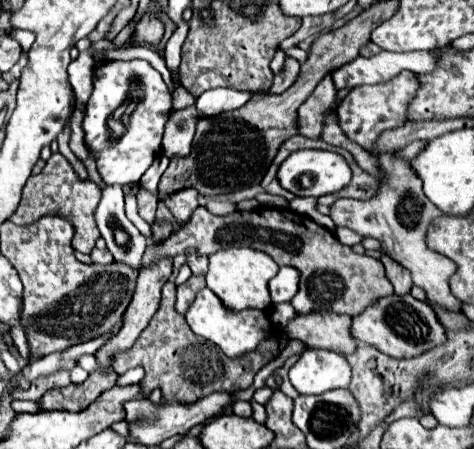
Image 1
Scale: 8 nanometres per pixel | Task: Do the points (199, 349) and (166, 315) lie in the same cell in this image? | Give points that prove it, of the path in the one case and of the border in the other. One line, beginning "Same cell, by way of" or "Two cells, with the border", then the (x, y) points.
Same cell, by way of (184, 329)

